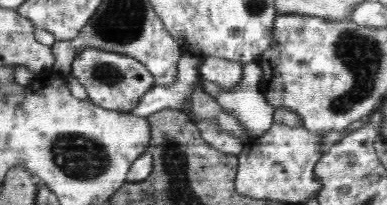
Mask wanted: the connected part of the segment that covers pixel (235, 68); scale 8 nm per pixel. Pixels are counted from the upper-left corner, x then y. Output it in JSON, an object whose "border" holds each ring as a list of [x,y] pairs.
{"border":[[[208,57],[202,59],[199,73],[202,79],[208,79],[217,86],[230,90],[240,82],[243,75],[243,66],[239,62]]]}

